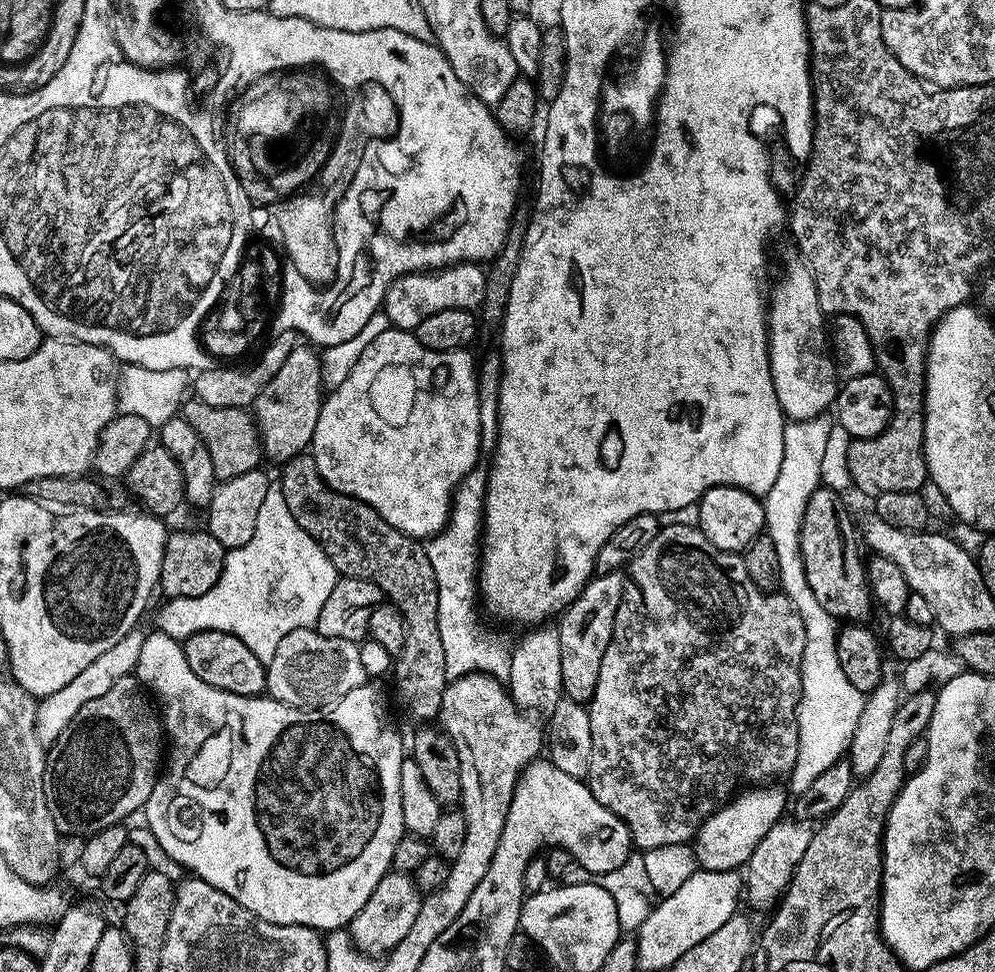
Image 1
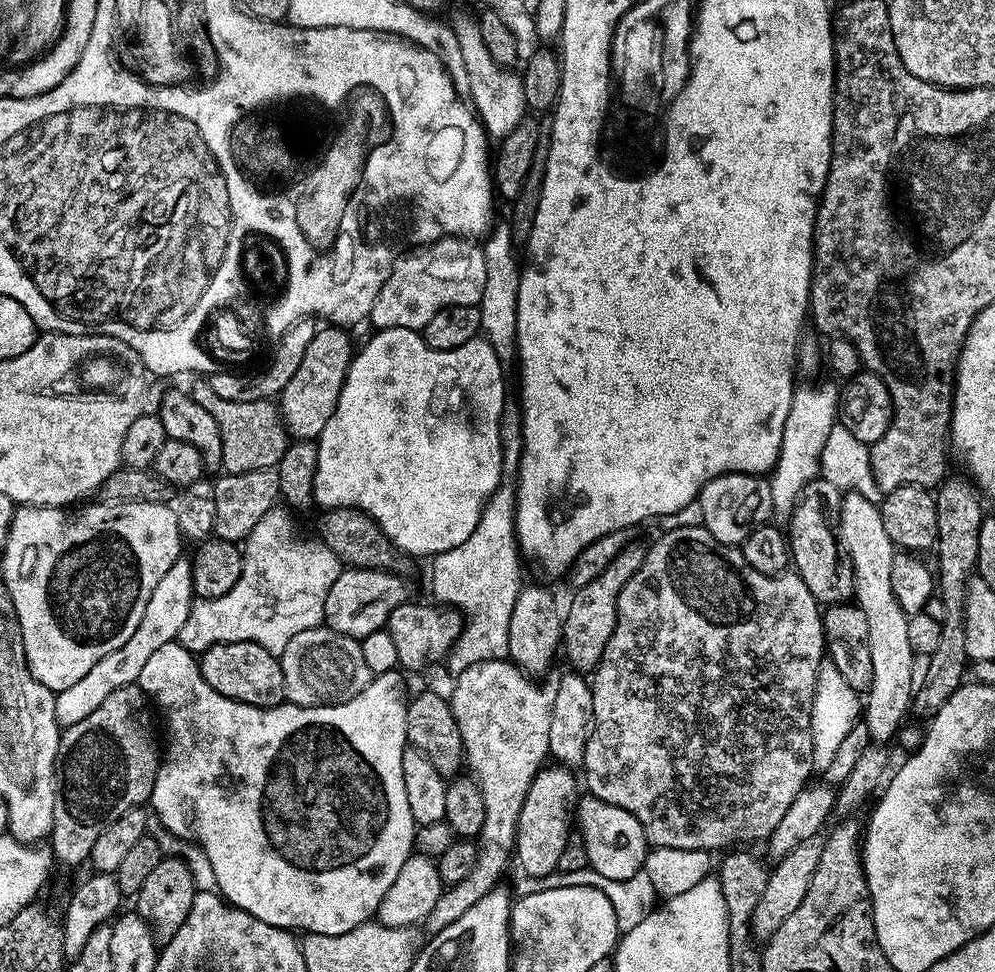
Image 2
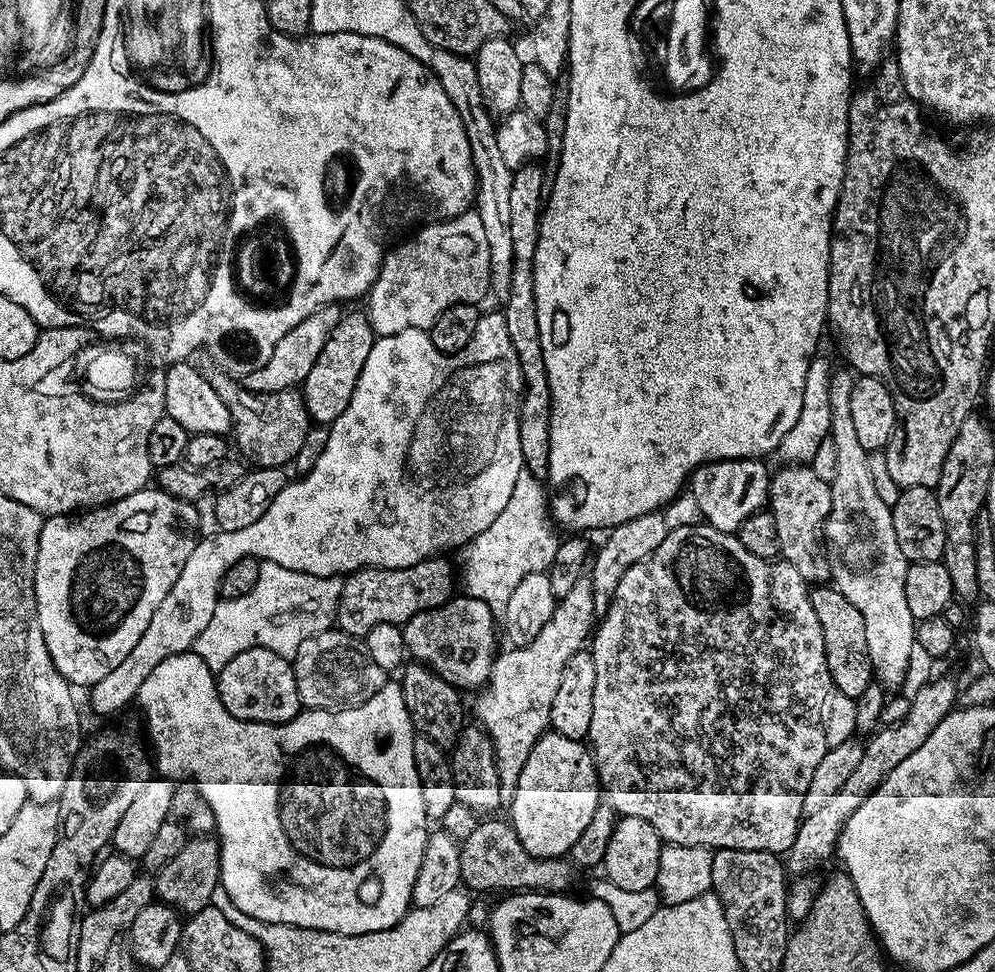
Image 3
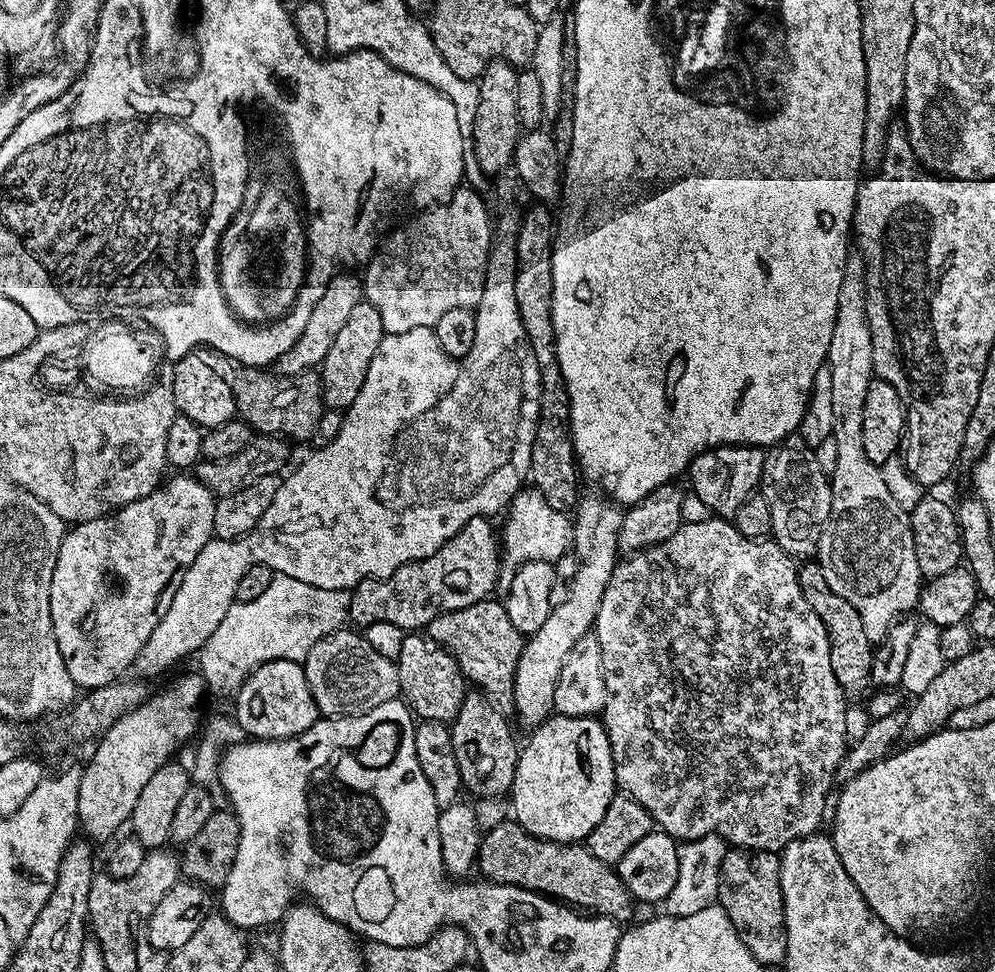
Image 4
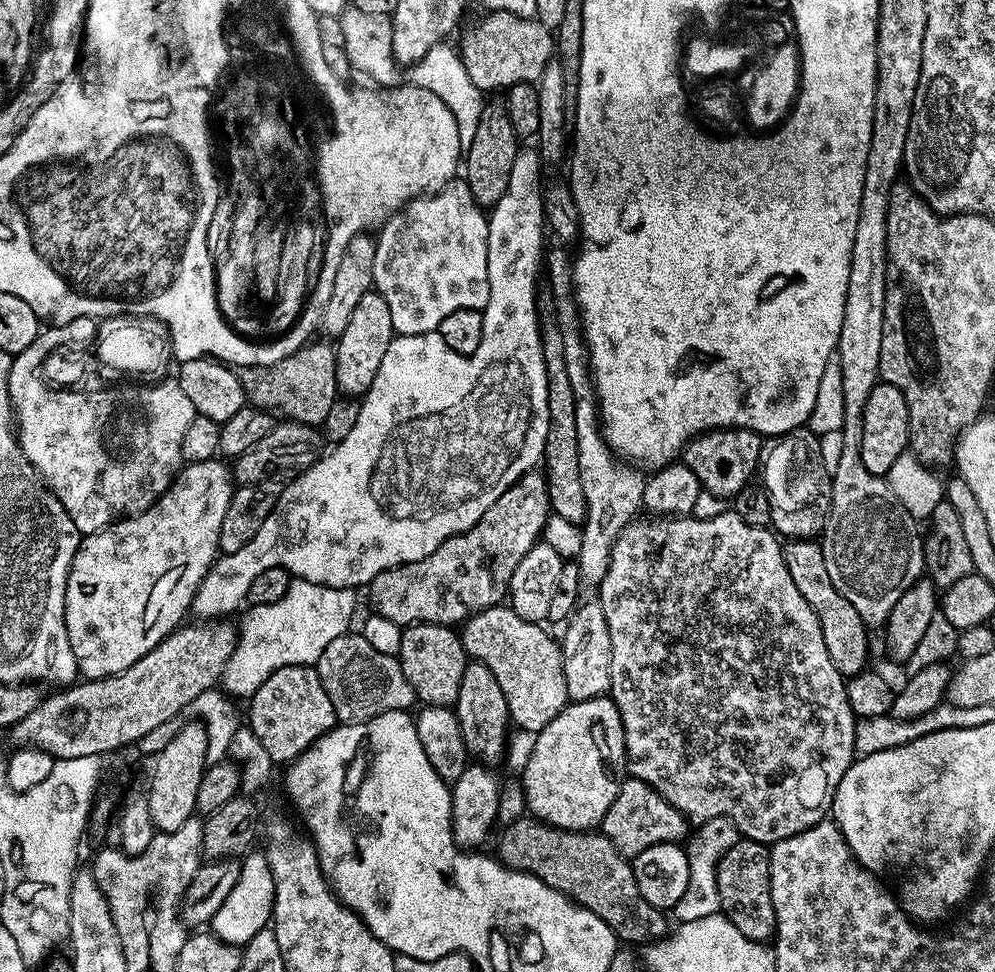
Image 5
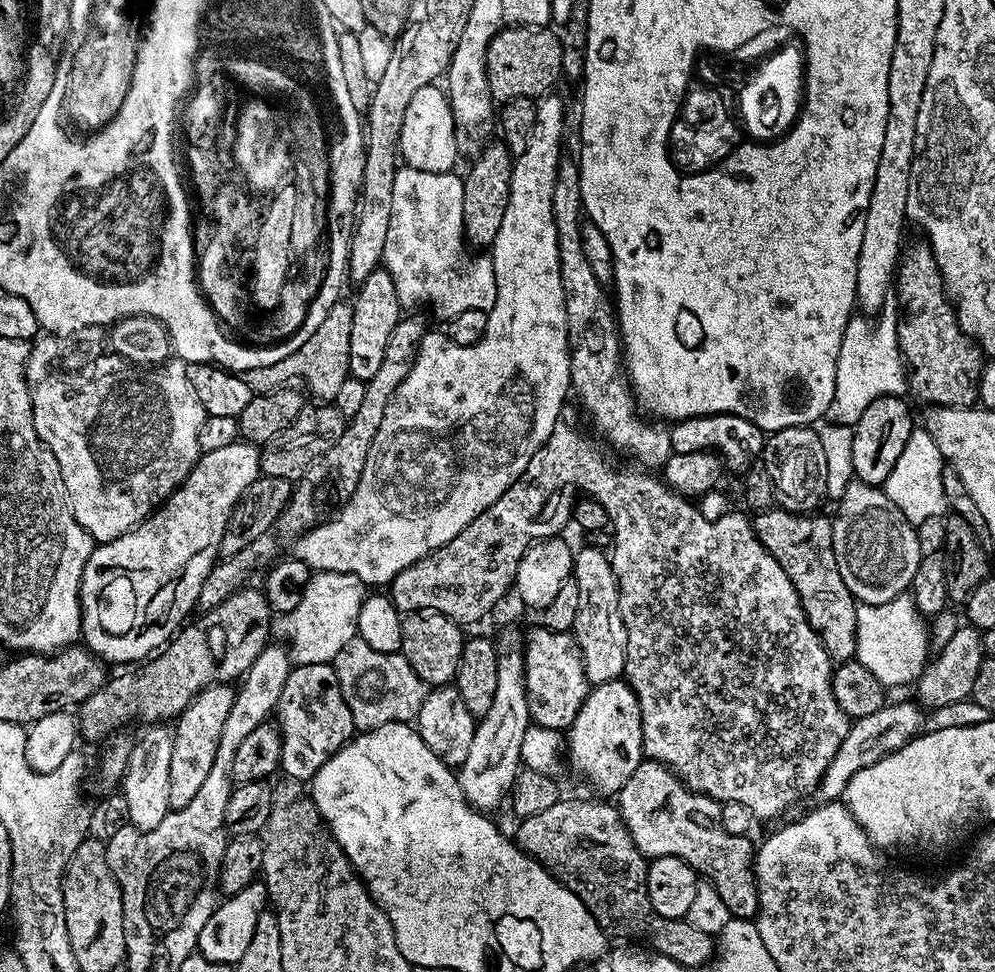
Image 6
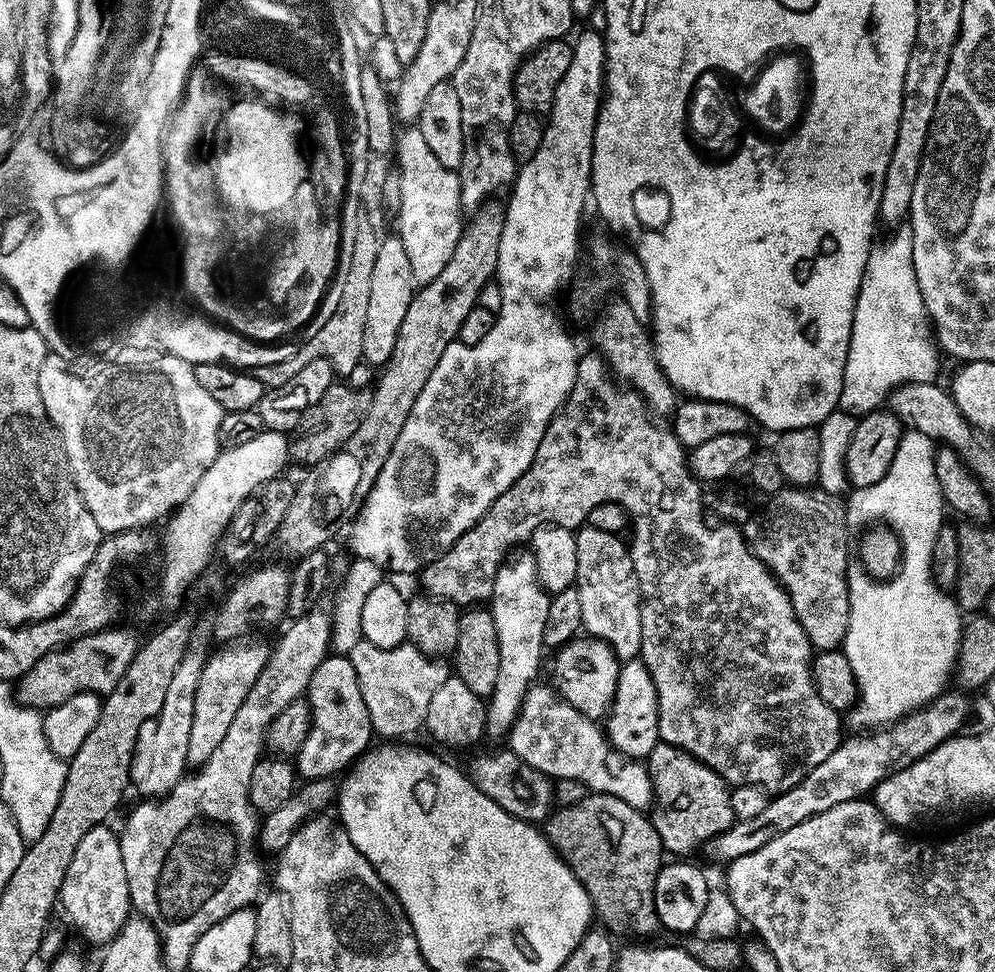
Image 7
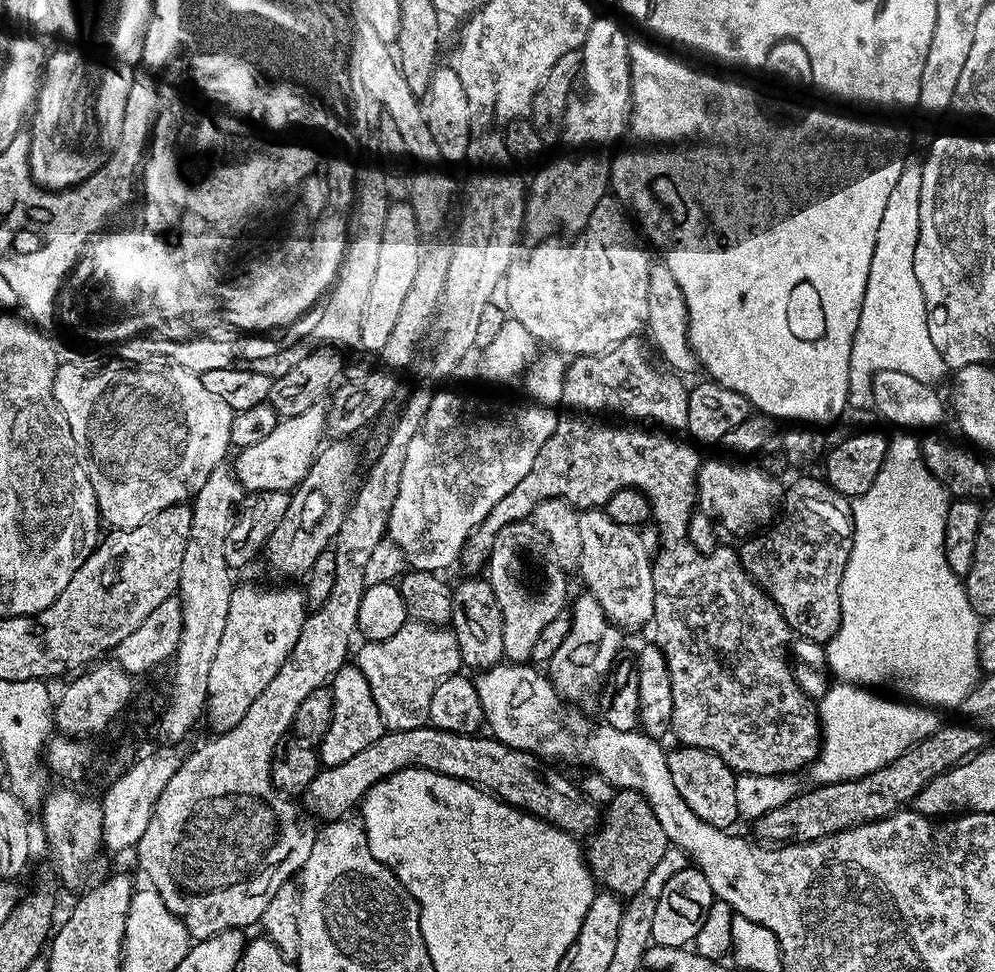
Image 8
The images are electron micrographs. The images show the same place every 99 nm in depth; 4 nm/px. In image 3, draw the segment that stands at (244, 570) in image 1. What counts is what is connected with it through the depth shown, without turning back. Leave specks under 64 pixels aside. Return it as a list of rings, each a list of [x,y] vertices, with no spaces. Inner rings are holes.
[[[269,560],[258,570],[258,582],[242,598],[221,599],[206,630],[198,634],[194,651],[215,674],[242,650],[265,648],[274,654],[295,657],[298,646],[314,634],[329,631],[336,623],[336,607],[344,580],[340,576],[315,576],[298,570],[286,570]]]

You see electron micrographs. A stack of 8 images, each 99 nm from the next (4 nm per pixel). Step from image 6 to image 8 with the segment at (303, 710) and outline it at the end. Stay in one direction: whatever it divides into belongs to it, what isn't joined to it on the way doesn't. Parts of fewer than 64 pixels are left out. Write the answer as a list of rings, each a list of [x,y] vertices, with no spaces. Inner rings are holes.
[[[346,662],[337,670],[330,681],[332,694],[332,717],[326,734],[318,745],[318,755],[323,767],[342,766],[342,762],[354,758],[370,746],[370,742],[378,742],[378,738],[386,730],[382,722],[382,714],[378,714],[378,706],[374,706],[374,694],[370,694],[370,682],[366,682],[366,674],[357,668],[355,663]]]

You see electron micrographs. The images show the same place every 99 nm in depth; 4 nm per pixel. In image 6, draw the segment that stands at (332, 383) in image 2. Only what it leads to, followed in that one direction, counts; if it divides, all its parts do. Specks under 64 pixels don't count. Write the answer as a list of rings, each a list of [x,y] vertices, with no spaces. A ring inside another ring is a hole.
[[[378,267],[361,282],[356,291],[356,300],[351,301],[352,325],[350,326],[350,362],[348,371],[354,379],[367,381],[374,378],[382,366],[382,358],[386,358],[386,342],[390,342],[390,333],[394,326],[402,319],[402,309],[398,290],[394,288],[394,278],[385,268]]]

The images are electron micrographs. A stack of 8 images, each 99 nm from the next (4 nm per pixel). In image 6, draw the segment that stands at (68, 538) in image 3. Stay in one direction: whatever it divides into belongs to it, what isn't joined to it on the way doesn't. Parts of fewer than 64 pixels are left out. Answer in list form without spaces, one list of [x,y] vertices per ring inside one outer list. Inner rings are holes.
[[[237,442],[205,452],[187,478],[137,528],[131,528],[126,534],[105,544],[96,544],[82,570],[80,583],[80,634],[83,647],[108,666],[132,666],[135,660],[143,661],[163,648],[193,615],[202,582],[206,582],[206,574],[210,574],[220,556],[222,534],[230,514],[244,491],[259,475],[260,448],[255,444]]]

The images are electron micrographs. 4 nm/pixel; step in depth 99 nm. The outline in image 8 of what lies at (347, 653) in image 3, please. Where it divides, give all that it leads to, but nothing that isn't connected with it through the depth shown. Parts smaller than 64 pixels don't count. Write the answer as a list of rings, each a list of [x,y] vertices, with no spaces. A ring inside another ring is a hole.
[[[409,619],[407,623],[401,626],[396,634],[386,638],[384,641],[372,641],[362,643],[360,649],[355,649],[354,663],[357,668],[362,670],[362,674],[366,674],[366,682],[370,682],[370,694],[374,694],[374,706],[378,706],[378,714],[382,714],[382,722],[385,729],[388,730],[414,730],[415,728],[422,728],[428,724],[428,715],[430,714],[430,698],[434,698],[434,690],[438,690],[438,686],[446,678],[457,675],[461,671],[462,665],[460,662],[460,651],[458,650],[458,642],[455,634],[447,627],[433,626],[430,624],[423,624],[417,620]]]

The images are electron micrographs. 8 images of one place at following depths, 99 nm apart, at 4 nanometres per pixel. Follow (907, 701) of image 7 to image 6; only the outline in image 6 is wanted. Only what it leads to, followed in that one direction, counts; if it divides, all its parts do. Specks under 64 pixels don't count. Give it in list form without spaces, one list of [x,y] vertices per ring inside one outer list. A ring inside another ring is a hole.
[[[922,426],[915,427],[907,439],[901,457],[895,463],[894,470],[890,470],[882,485],[890,502],[894,502],[902,510],[902,514],[906,514],[906,518],[913,526],[920,526],[923,520],[928,520],[931,516],[940,518],[945,515],[948,507],[941,476],[945,467],[944,457],[938,450],[933,436]],[[911,595],[899,596],[885,604],[860,604],[856,613],[855,659],[889,689],[915,682],[930,659],[930,643],[929,625]]]

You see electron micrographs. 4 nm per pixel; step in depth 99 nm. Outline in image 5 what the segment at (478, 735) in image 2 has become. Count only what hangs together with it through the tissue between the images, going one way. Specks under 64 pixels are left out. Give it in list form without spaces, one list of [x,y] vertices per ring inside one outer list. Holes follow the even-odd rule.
[[[549,247],[546,252],[546,280],[549,280],[550,291],[554,301],[556,322],[560,325],[562,342],[564,343],[564,357],[566,358],[566,374],[570,378],[570,386],[574,386],[574,398],[576,399],[576,421],[578,422],[578,474],[582,478],[582,492],[586,494],[586,508],[588,514],[584,519],[580,533],[582,534],[582,550],[578,557],[580,566],[580,579],[585,585],[605,583],[604,575],[608,567],[614,564],[614,549],[618,538],[637,519],[636,511],[642,508],[642,490],[646,479],[645,473],[639,467],[633,466],[627,459],[621,458],[608,447],[604,441],[600,413],[596,403],[596,389],[592,383],[592,374],[588,362],[588,346],[584,342],[584,333],[580,322],[580,309],[576,307],[576,298],[572,287],[572,266],[574,260],[564,248]]]

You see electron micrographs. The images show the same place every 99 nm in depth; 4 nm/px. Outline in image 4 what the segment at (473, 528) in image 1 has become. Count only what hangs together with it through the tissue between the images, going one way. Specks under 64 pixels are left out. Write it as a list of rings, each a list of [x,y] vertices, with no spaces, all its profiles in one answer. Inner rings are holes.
[[[525,486],[516,493],[506,509],[502,528],[502,560],[505,565],[519,566],[535,560],[555,562],[569,555],[572,543],[572,520],[569,513],[554,510],[535,486]]]

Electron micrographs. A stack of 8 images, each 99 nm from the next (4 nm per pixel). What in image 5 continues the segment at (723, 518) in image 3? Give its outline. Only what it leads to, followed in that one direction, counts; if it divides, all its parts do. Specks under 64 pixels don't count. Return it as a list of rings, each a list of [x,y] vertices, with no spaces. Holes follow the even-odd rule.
[[[716,428],[713,432],[703,432],[701,436],[695,436],[684,447],[682,463],[694,470],[703,491],[731,498],[755,477],[752,475],[756,468],[758,472],[761,467],[765,448],[765,441],[759,432],[745,428]]]

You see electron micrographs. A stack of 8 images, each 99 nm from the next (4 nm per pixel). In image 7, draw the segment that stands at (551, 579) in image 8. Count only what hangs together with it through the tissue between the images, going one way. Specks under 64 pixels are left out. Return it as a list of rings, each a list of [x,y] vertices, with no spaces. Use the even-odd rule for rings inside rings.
[[[531,550],[513,551],[494,578],[490,601],[494,630],[498,630],[498,682],[494,682],[494,690],[486,704],[486,732],[489,737],[507,737],[512,723],[518,718],[526,694],[537,683],[540,659],[546,655],[544,631],[549,610],[550,593],[544,589],[538,578],[534,554]]]

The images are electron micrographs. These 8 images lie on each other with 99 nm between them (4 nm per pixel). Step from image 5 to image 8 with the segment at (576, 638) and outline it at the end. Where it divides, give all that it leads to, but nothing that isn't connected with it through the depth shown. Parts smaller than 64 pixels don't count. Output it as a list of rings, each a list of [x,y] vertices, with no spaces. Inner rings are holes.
[[[590,508],[580,512],[578,518],[580,540],[582,542],[582,558],[578,576],[584,579],[587,595],[593,596],[602,606],[609,620],[621,630],[640,628],[651,621],[654,614],[654,574],[652,573],[653,557],[650,548],[643,544],[641,533],[630,526],[622,526],[622,522],[614,522],[600,508]]]

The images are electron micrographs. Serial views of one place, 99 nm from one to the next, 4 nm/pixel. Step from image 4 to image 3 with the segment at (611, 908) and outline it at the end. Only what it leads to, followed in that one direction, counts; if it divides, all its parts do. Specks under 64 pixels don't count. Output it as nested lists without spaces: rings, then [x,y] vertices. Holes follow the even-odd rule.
[[[484,818],[474,826],[470,838],[459,841],[461,854],[460,884],[476,892],[500,892],[519,894],[521,892],[542,892],[564,894],[572,884],[574,868],[561,857],[540,858],[530,854],[519,841],[518,834],[507,819]]]

